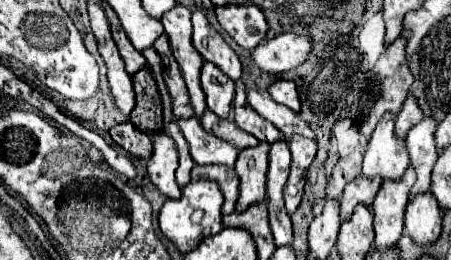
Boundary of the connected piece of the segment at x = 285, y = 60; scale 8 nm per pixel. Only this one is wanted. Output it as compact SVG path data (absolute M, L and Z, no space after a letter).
M282 34L272 40L260 42L252 48L252 60L268 74L282 74L294 70L310 54L310 38L298 34Z

